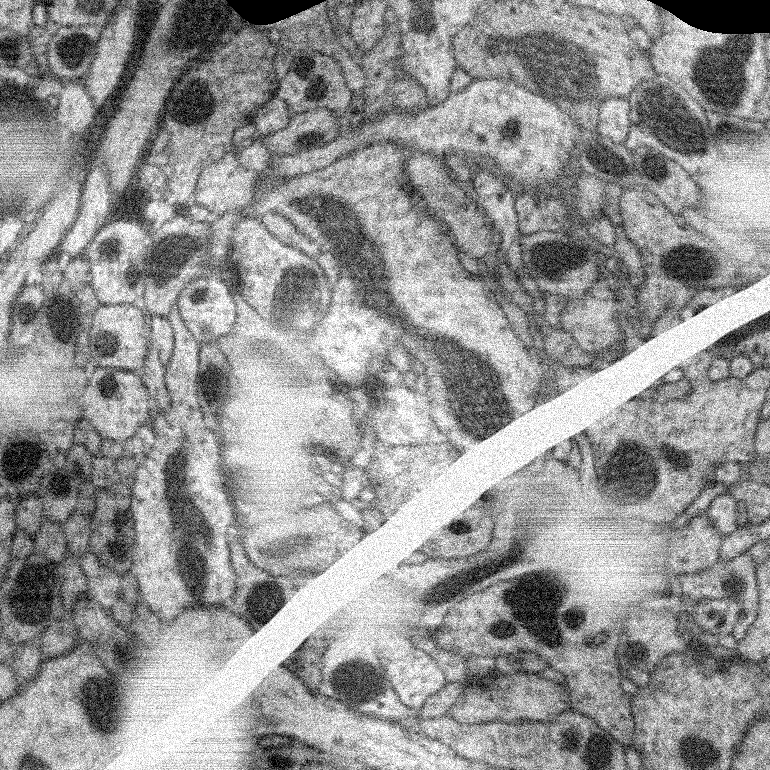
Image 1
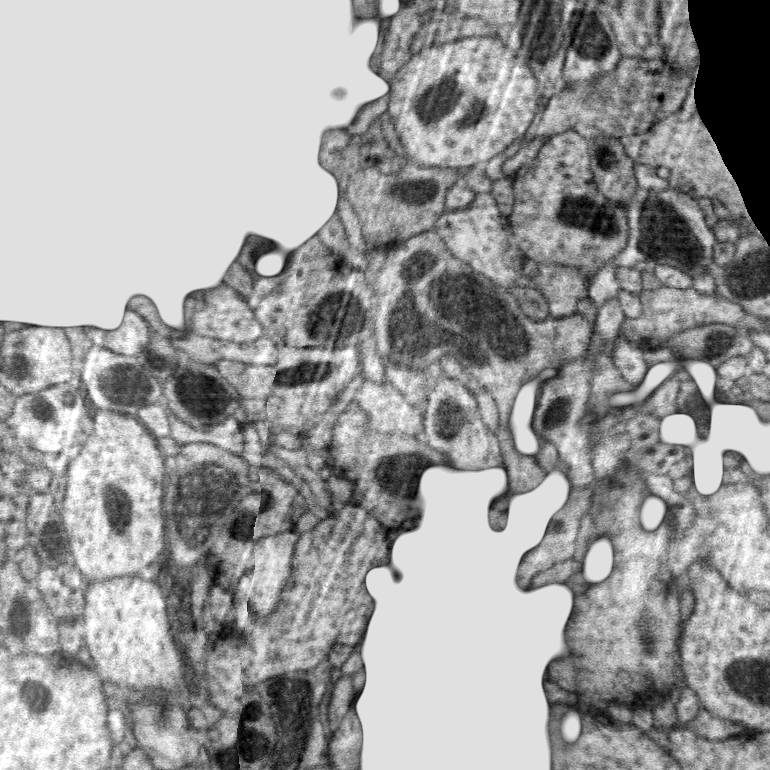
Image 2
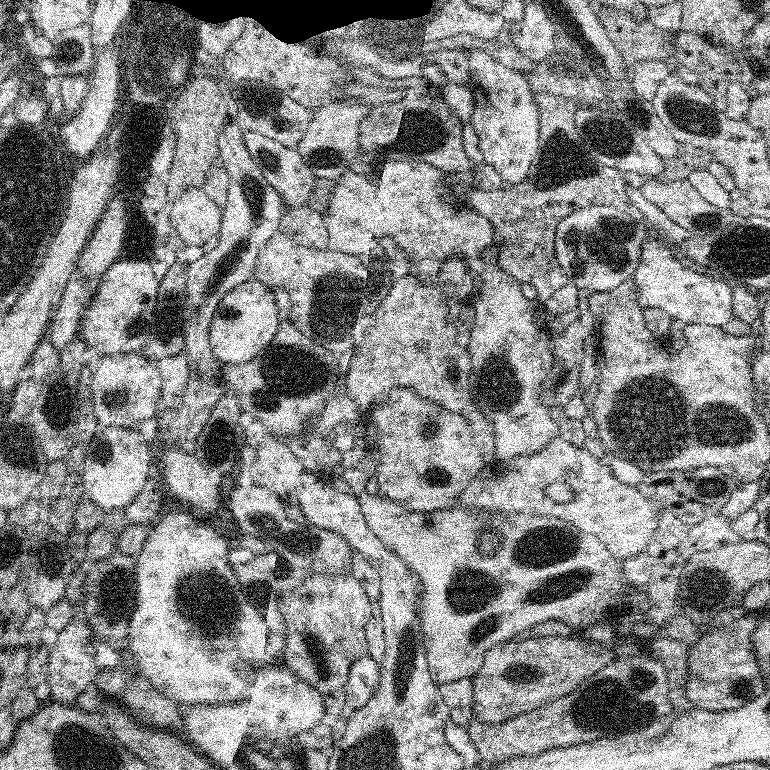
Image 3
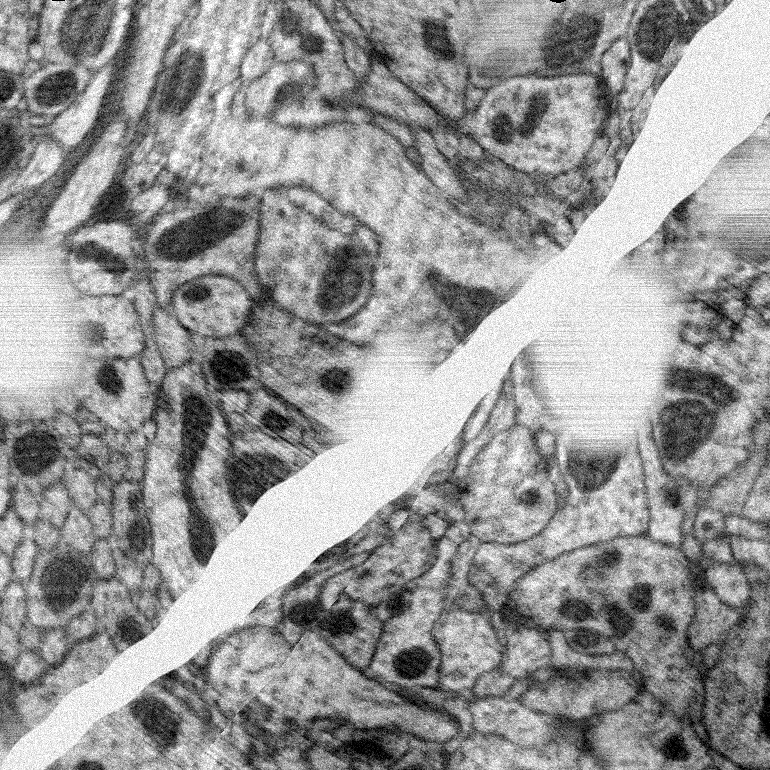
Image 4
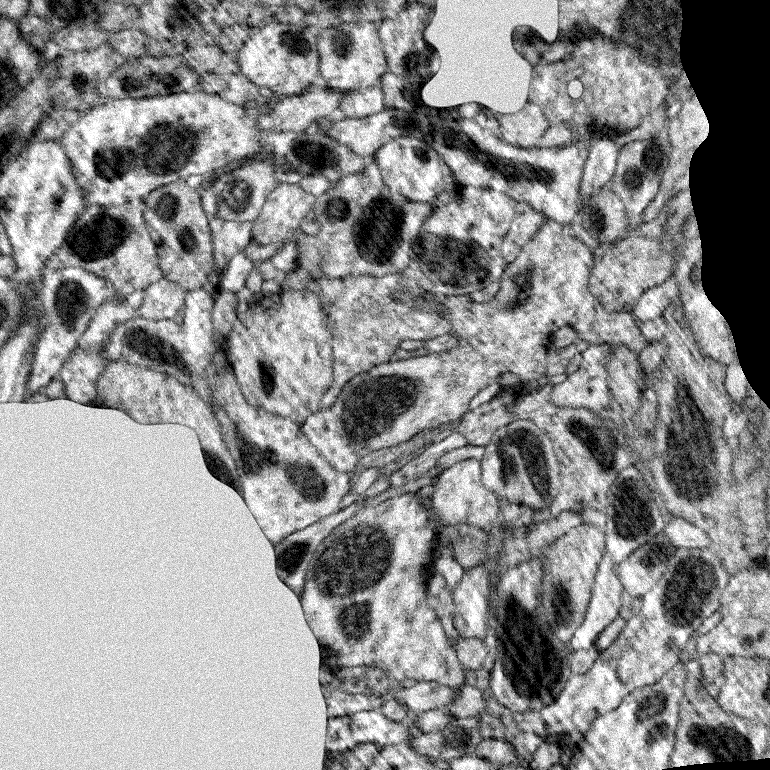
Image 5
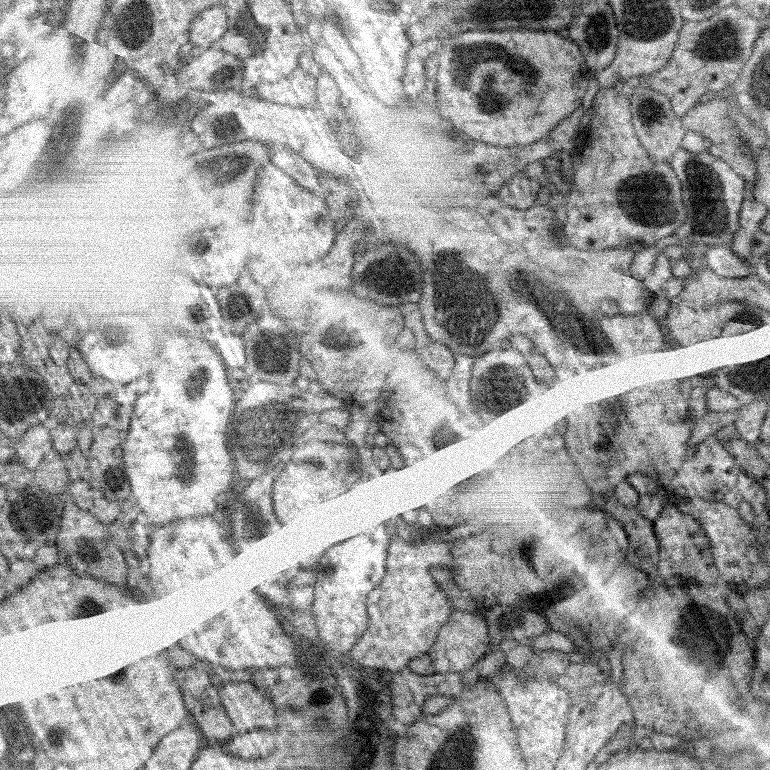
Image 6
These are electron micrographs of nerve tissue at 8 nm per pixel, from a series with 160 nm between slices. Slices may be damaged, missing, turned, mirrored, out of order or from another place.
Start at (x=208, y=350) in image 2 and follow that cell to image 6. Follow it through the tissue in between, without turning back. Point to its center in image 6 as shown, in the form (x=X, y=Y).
(x=625, y=412)

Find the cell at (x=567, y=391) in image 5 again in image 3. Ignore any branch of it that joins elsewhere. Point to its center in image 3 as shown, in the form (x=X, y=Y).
(x=507, y=118)

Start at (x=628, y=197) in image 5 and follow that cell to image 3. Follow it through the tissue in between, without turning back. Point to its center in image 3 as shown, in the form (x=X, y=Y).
(x=261, y=107)

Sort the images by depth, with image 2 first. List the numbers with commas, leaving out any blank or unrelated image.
2, 6, 4, 1, 5, 3

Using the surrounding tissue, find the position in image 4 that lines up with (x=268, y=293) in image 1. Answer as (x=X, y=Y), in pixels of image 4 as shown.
(x=306, y=281)

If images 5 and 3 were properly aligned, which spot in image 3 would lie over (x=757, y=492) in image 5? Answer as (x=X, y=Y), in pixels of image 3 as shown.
(x=598, y=21)

